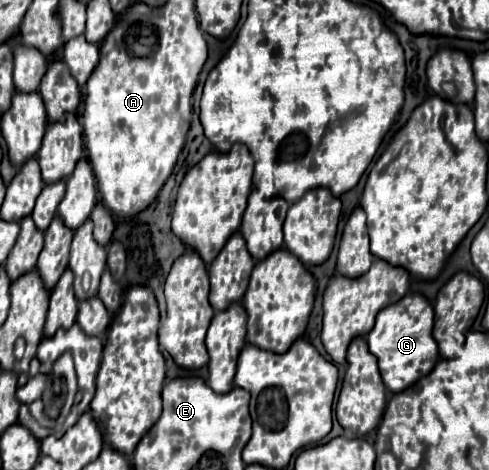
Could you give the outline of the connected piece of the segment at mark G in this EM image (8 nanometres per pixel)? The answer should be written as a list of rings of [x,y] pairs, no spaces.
[[[408,293],[398,303],[384,307],[376,315],[376,325],[368,333],[366,341],[372,355],[376,355],[378,359],[384,385],[392,393],[398,393],[408,385],[416,383],[420,377],[428,375],[436,365],[438,345],[432,337],[432,321],[434,321],[434,309],[422,293]]]

